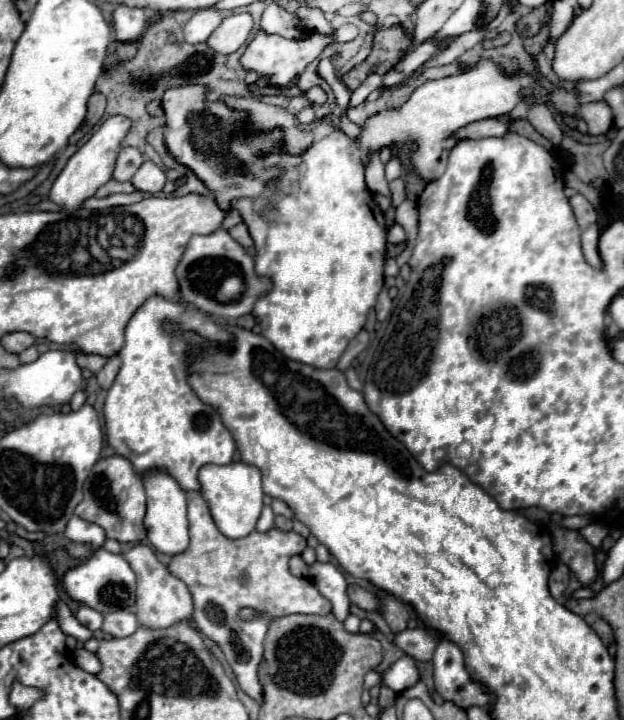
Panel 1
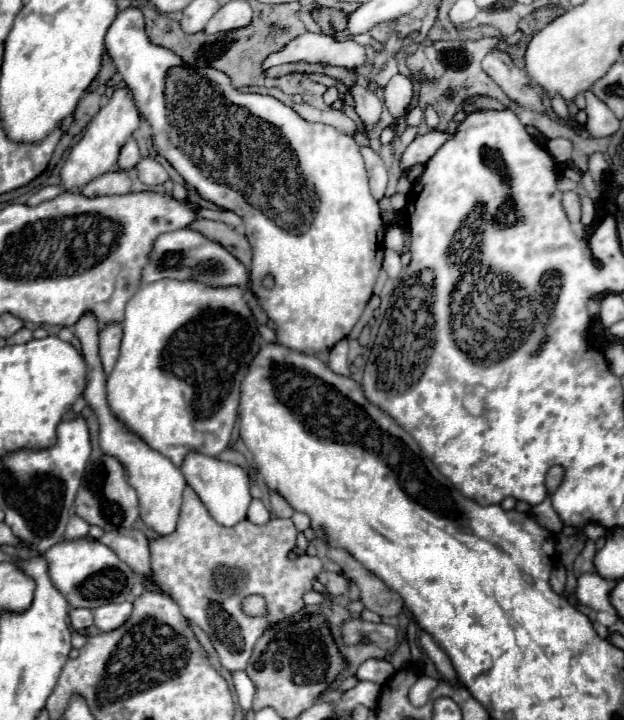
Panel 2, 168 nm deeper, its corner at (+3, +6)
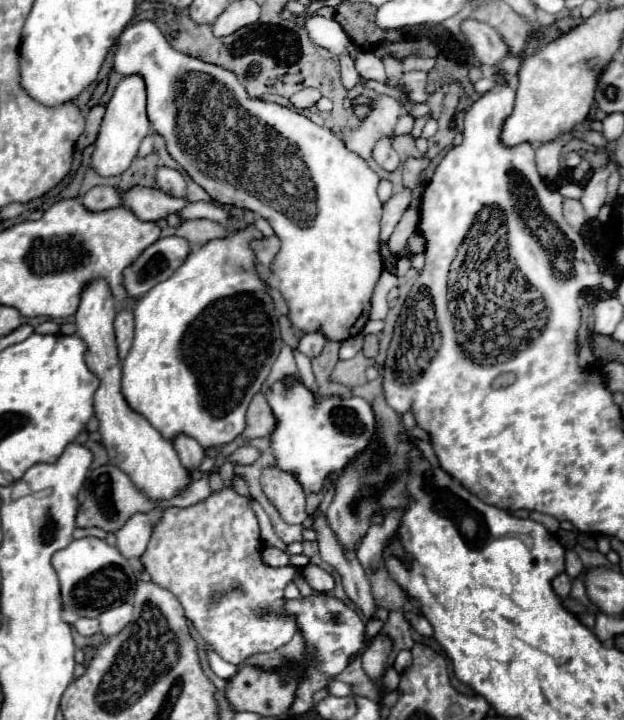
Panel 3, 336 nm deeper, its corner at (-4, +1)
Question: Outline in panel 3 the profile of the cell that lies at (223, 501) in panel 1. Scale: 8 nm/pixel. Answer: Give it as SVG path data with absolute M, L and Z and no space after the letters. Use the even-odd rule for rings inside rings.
M179 433L171 443L173 443L183 467L187 467L187 469L195 469L205 459L203 447L193 437L189 437L185 433Z

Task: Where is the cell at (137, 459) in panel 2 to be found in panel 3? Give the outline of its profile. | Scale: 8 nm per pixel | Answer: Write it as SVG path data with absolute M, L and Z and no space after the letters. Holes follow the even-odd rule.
M103 277L89 281L81 291L81 303L75 313L75 323L77 335L87 343L87 365L101 379L101 385L95 391L95 417L99 419L99 433L103 437L109 461L123 469L141 493L155 501L169 499L175 497L191 479L187 477L187 471L181 465L171 441L163 439L161 433L151 427L151 423L143 415L135 413L121 393L121 361L117 355L113 331L115 315L117 301L107 281Z

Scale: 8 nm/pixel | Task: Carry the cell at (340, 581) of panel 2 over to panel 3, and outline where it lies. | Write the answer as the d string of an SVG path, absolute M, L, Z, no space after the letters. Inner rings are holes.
M313 563L305 565L305 567L301 569L301 575L303 575L303 579L309 583L309 587L313 587L315 591L325 593L325 591L331 591L331 589L335 587L331 573L327 573L325 569L321 569L321 567L313 565Z

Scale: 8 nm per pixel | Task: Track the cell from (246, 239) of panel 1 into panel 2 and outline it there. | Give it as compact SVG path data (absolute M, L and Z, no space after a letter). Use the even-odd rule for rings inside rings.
M204 218L196 220L194 224L190 224L190 228L198 230L198 232L204 232L204 236L208 236L208 238L220 242L220 244L222 244L224 248L228 248L240 262L244 262L246 268L250 268L250 258L252 258L250 244L248 244L246 236L244 236L240 230L236 230L236 228L232 228L232 226L224 224L224 222L204 220Z

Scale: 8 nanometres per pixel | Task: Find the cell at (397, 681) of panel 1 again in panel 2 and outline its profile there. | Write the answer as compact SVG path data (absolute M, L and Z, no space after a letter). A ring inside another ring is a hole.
M386 658L366 660L366 662L358 668L358 678L360 678L360 680L370 680L370 682L376 682L376 684L388 682L394 674L396 674L396 668L394 668Z

